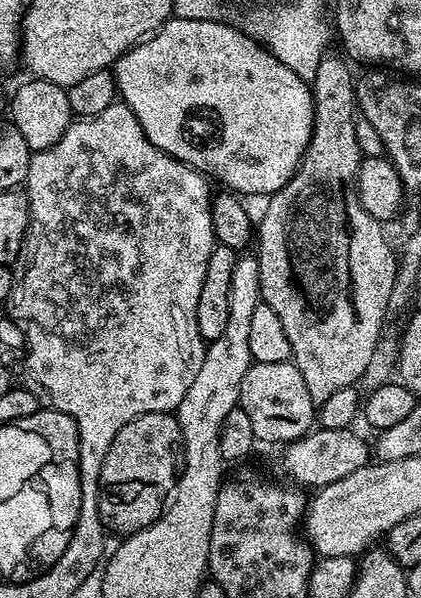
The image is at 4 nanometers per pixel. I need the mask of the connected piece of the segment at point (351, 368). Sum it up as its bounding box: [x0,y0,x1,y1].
[256,58,399,406]

